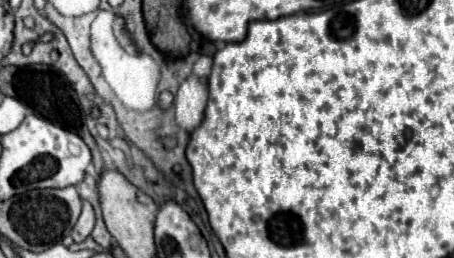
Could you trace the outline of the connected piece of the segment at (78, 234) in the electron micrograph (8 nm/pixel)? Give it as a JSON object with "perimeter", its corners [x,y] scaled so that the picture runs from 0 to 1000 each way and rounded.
{"perimeter":[[[181,775],[181,822],[172,837],[172,860],[159,884],[163,938],[181,938],[189,915],[198,915],[203,884],[207,884],[207,814],[194,775]]]}

